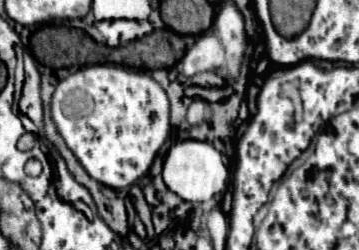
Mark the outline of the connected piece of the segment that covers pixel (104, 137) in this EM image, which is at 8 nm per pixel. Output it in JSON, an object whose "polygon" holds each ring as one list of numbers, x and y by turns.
{"polygon":[[111,63,79,68,61,80,51,98,51,116,89,176,115,190,129,188,151,168,171,128,165,90,140,68]]}

